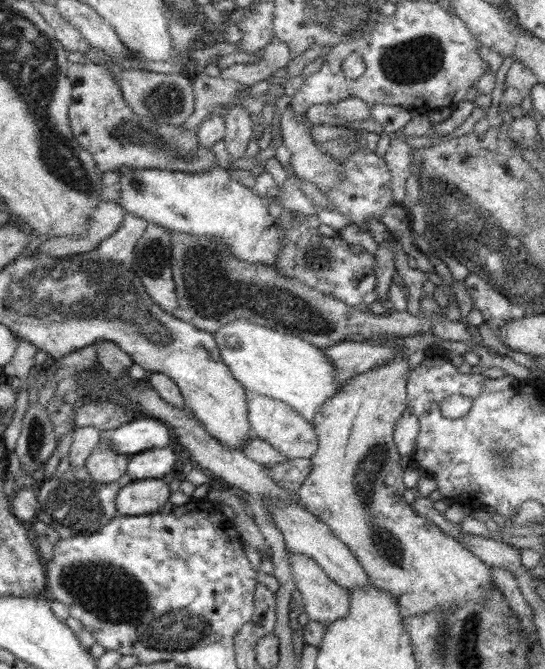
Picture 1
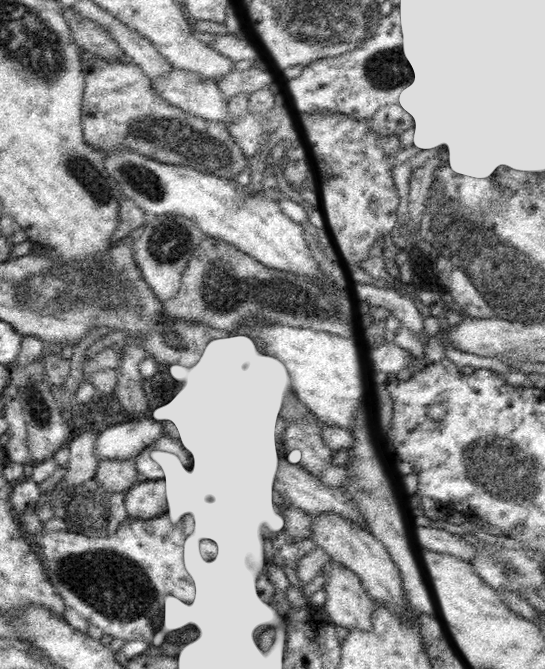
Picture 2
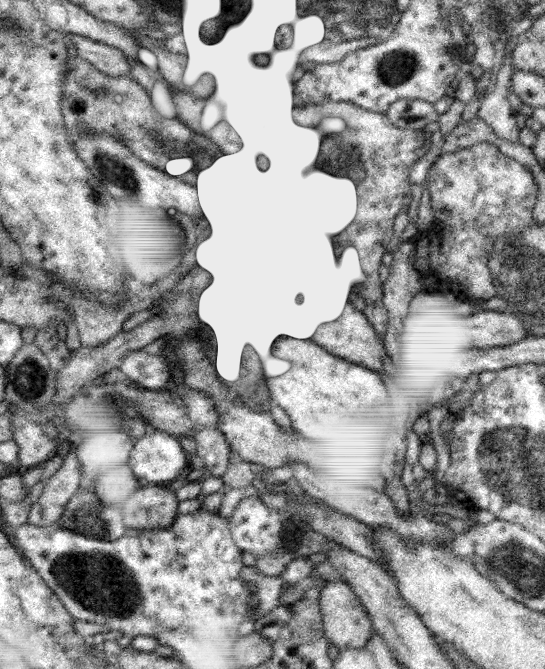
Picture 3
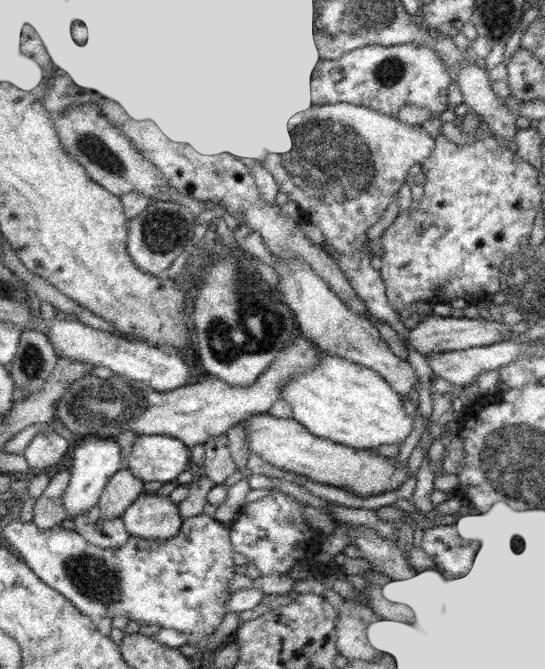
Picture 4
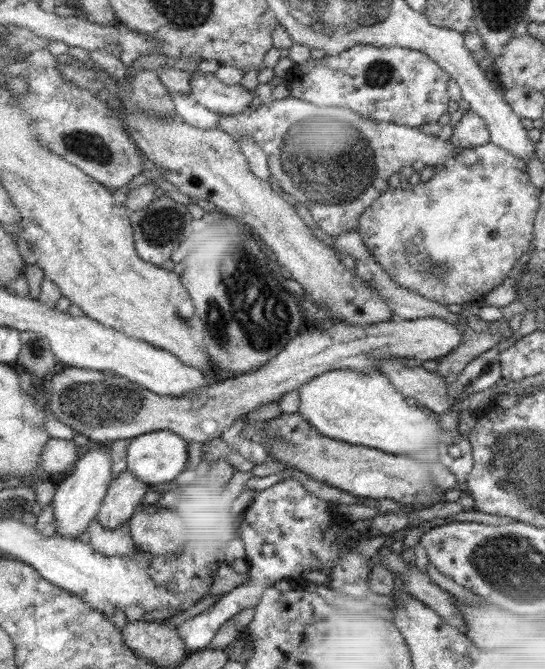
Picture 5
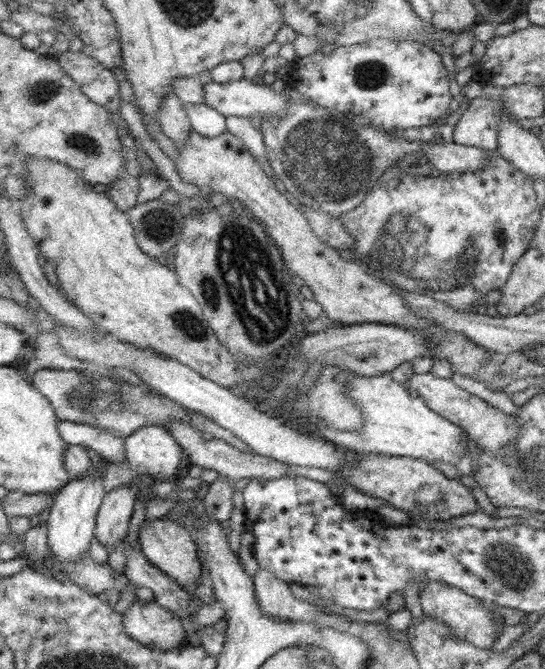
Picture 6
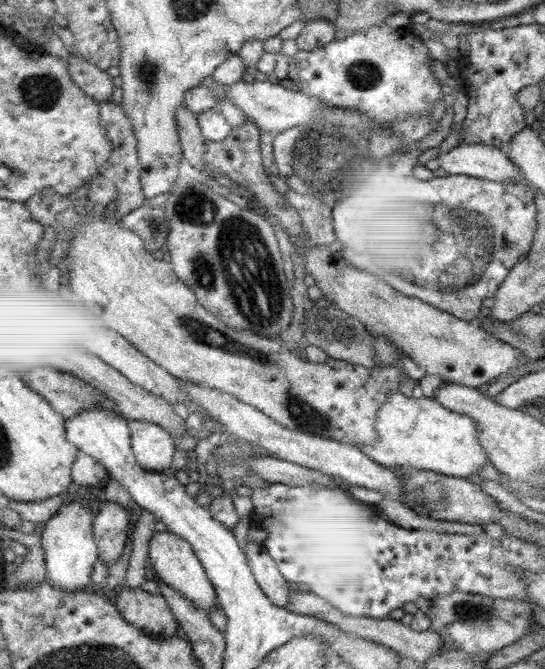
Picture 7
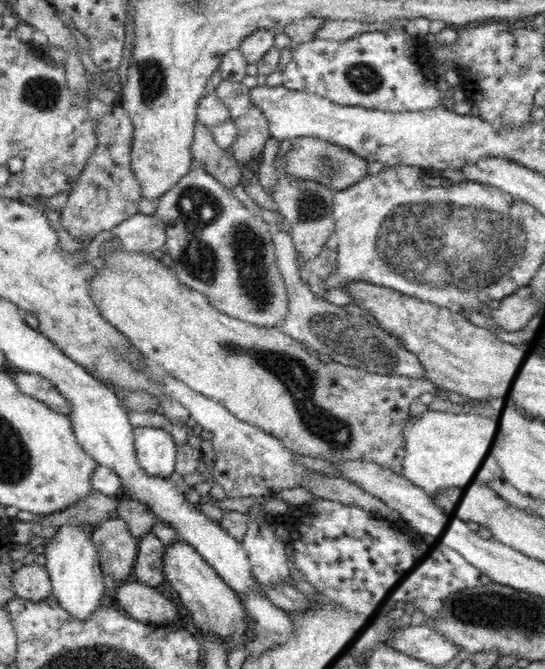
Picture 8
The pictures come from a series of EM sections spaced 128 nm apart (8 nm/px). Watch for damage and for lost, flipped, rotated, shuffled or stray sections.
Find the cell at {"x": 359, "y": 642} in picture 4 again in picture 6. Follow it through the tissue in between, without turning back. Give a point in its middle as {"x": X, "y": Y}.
{"x": 391, "y": 663}

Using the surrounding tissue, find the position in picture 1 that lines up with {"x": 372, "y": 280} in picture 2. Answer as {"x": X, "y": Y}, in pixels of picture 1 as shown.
{"x": 387, "y": 275}

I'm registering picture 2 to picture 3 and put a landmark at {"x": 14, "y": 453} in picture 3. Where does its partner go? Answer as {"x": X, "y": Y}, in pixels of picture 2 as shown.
{"x": 17, "y": 452}

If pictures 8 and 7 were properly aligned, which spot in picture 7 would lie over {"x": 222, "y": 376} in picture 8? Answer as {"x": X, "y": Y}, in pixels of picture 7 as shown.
{"x": 217, "y": 373}

